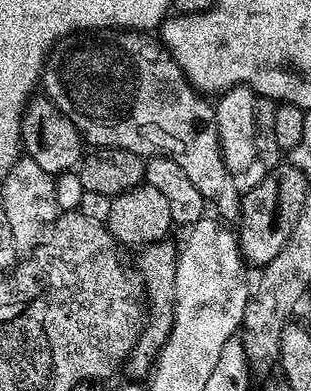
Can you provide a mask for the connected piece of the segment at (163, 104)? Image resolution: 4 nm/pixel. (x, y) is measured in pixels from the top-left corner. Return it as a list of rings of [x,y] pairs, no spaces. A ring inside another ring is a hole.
[[[103,32],[92,38],[95,38],[92,42],[82,42],[82,37],[72,37],[48,54],[41,79],[41,90],[46,98],[75,125],[84,143],[91,145],[92,142],[95,148],[118,147],[134,154],[156,154],[173,160],[181,172],[193,180],[193,188],[197,188],[210,205],[211,202],[215,205],[214,213],[220,219],[238,219],[241,190],[235,187],[236,179],[221,156],[214,105],[191,85],[166,49],[158,41],[150,42],[146,33]]]

